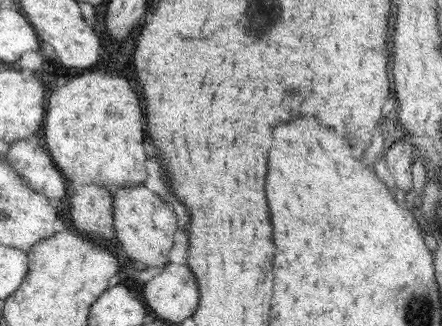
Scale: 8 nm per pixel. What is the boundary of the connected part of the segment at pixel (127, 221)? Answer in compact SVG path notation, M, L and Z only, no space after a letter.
M122 186L113 194L113 226L115 237L130 259L151 267L168 264L170 249L174 245L174 235L178 229L178 219L170 202L144 186Z

